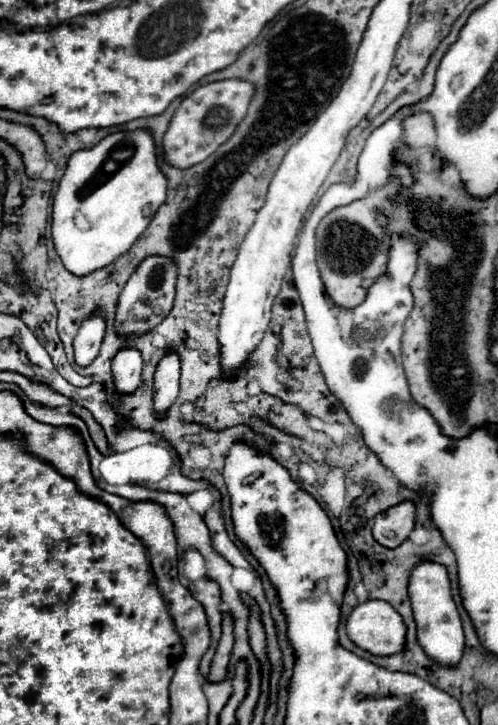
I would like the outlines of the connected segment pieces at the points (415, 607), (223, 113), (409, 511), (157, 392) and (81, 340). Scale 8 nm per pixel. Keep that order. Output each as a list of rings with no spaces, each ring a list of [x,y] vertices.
[[[420,562],[412,570],[408,592],[410,592],[412,612],[416,620],[418,642],[422,650],[430,660],[436,660],[436,664],[440,666],[446,666],[446,668],[456,666],[464,652],[464,632],[462,632],[458,608],[450,594],[450,580],[448,580],[446,568],[436,562]]]
[[[222,80],[196,88],[188,98],[182,100],[164,134],[162,148],[166,162],[180,170],[204,162],[220,144],[224,144],[234,134],[236,126],[246,116],[252,94],[252,84],[244,80]]]
[[[402,502],[386,510],[384,514],[378,514],[372,526],[374,540],[384,548],[400,546],[414,530],[414,516],[416,516],[416,508],[412,502]]]
[[[168,352],[154,376],[154,412],[156,416],[166,416],[166,410],[176,402],[178,396],[178,378],[180,378],[180,362],[174,352]]]
[[[100,312],[92,314],[82,322],[76,338],[74,338],[74,360],[78,366],[88,366],[98,356],[102,338],[104,338],[104,318]]]

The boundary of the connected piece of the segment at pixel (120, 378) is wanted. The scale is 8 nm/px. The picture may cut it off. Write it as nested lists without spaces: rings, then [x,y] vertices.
[[[124,348],[112,360],[112,376],[116,384],[116,392],[132,394],[140,386],[142,374],[142,356],[134,348]]]

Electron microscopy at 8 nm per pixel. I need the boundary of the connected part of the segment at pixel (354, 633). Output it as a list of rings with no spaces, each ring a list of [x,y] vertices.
[[[382,600],[358,604],[346,618],[348,638],[362,650],[376,656],[390,656],[404,648],[406,626],[402,616]]]

